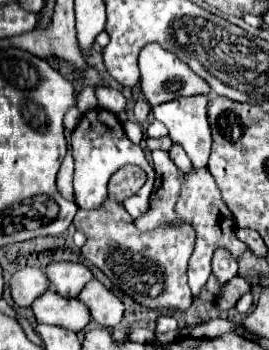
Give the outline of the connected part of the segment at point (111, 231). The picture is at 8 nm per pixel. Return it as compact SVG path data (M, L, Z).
M138 166L120 168L108 184L110 200L98 210L78 210L74 218L76 230L86 234L82 256L100 268L110 282L130 296L134 302L150 310L188 310L192 294L186 282L186 264L194 250L194 228L190 224L160 226L152 232L140 232L134 226L132 216L122 208L122 200L132 196L146 180L146 174Z

